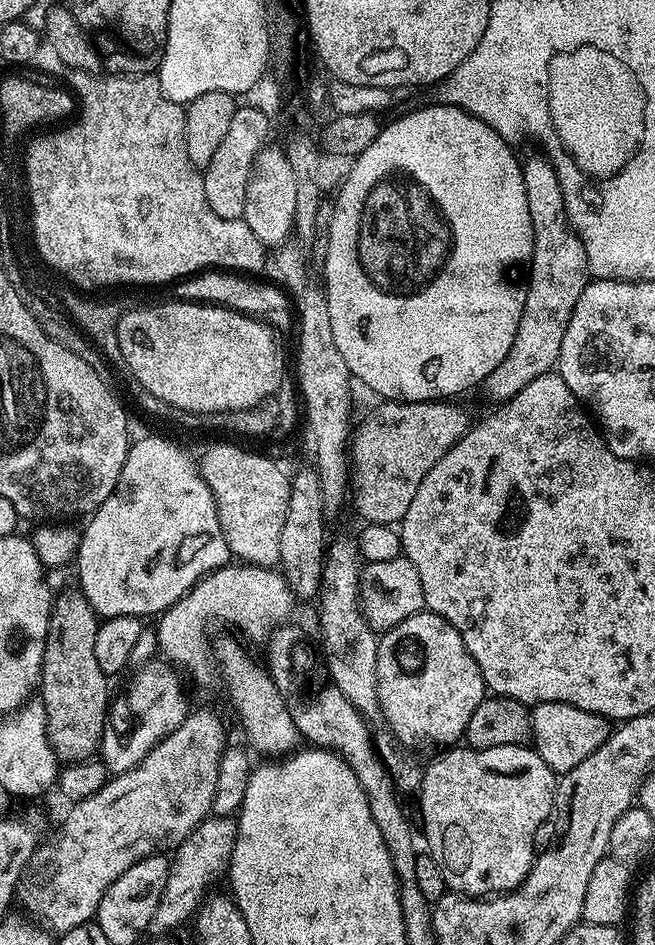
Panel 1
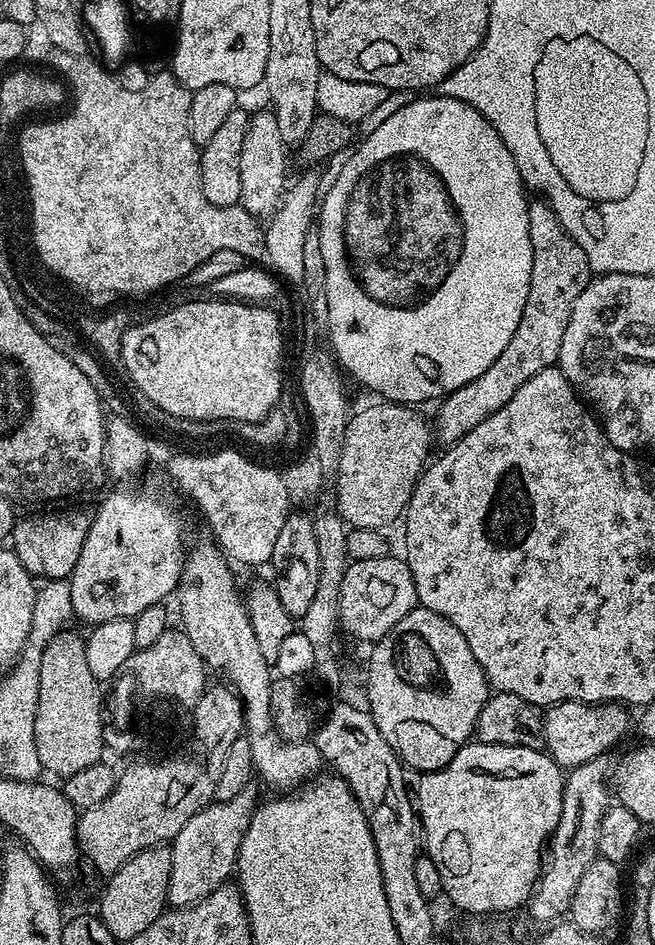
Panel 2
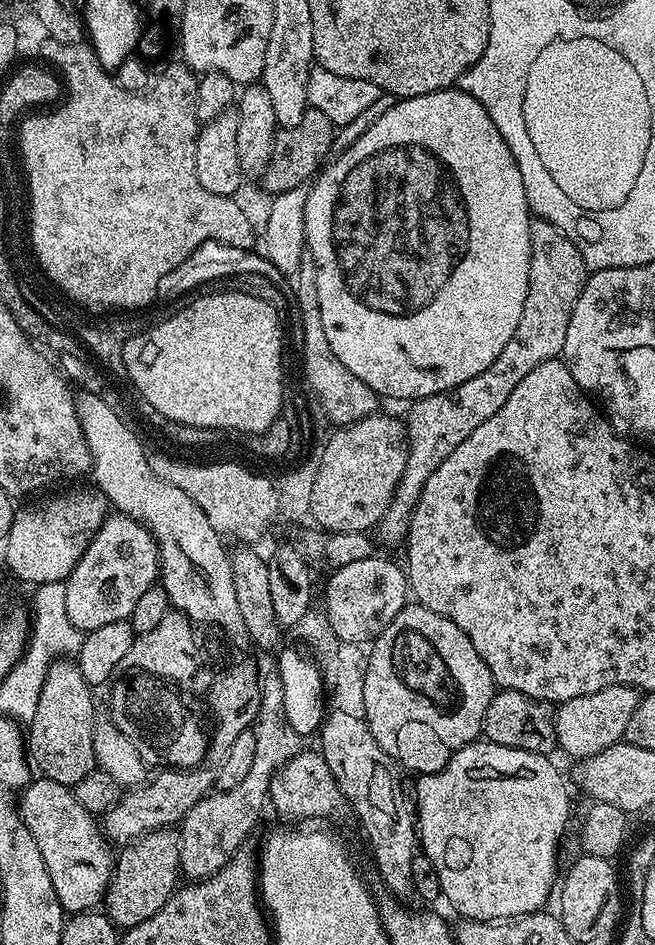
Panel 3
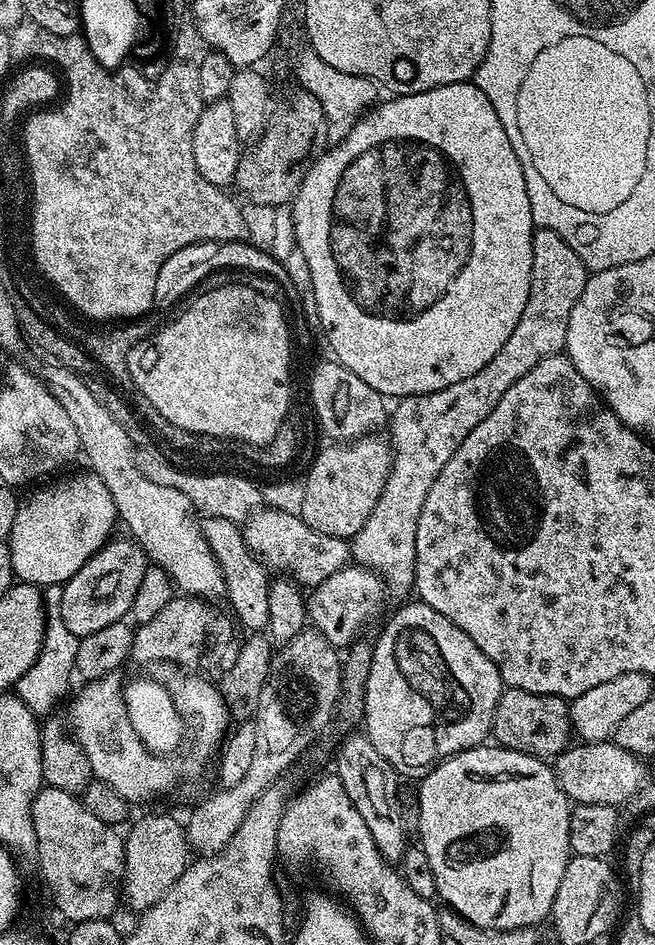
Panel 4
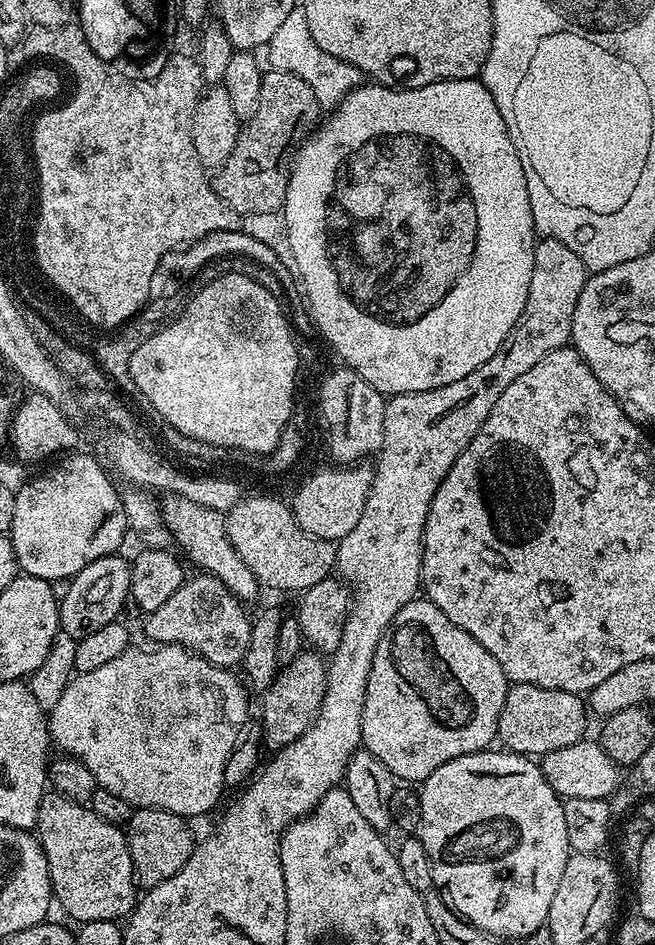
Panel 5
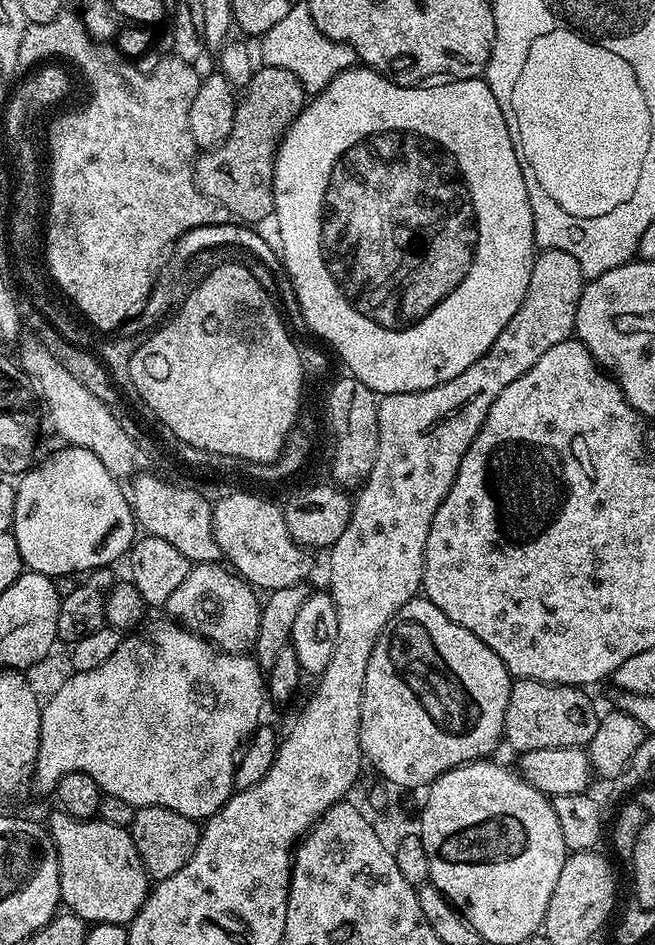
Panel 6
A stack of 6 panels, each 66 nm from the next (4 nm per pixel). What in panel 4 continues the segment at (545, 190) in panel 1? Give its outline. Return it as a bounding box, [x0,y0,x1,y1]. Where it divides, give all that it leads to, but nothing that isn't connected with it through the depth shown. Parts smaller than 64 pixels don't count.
[350,228,589,593]

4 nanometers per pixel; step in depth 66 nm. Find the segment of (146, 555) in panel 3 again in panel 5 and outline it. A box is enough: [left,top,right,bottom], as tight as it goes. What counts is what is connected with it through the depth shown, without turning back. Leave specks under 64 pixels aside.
[59,554,132,641]

